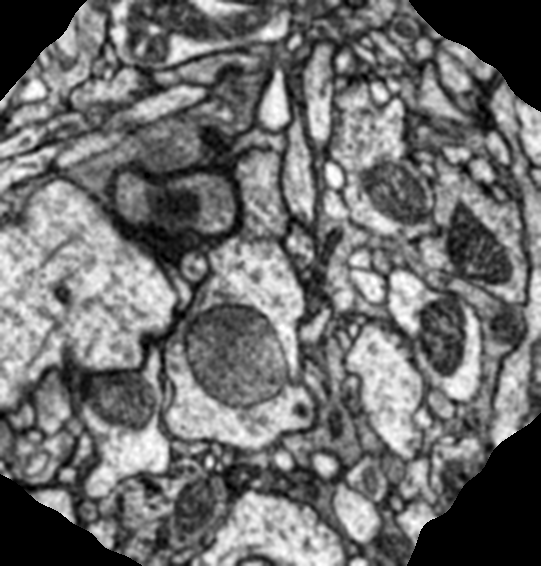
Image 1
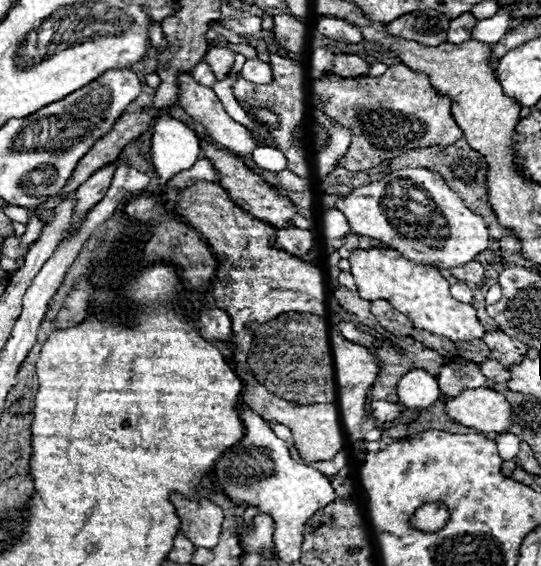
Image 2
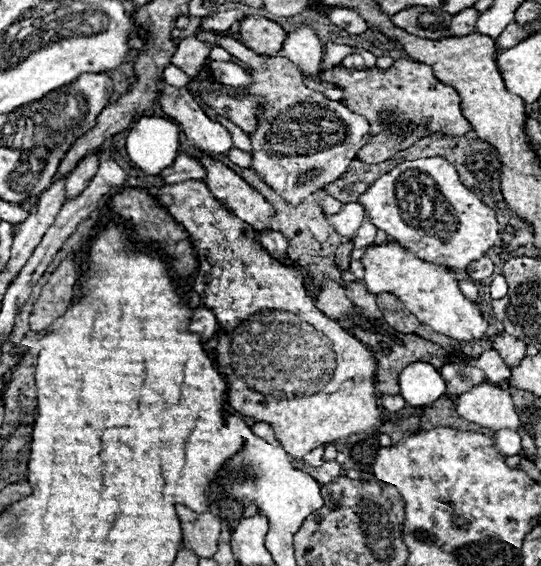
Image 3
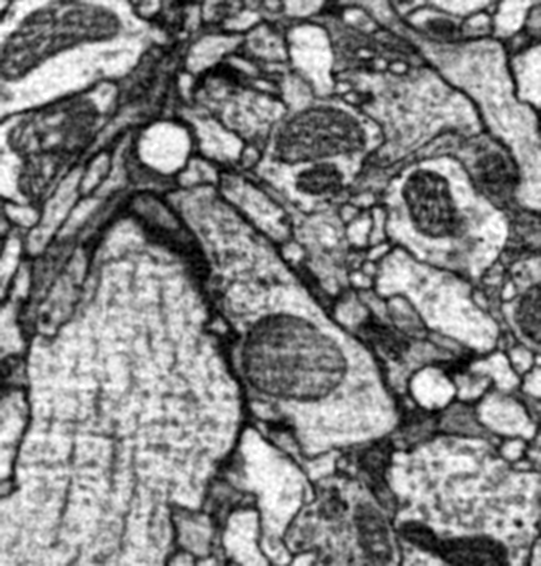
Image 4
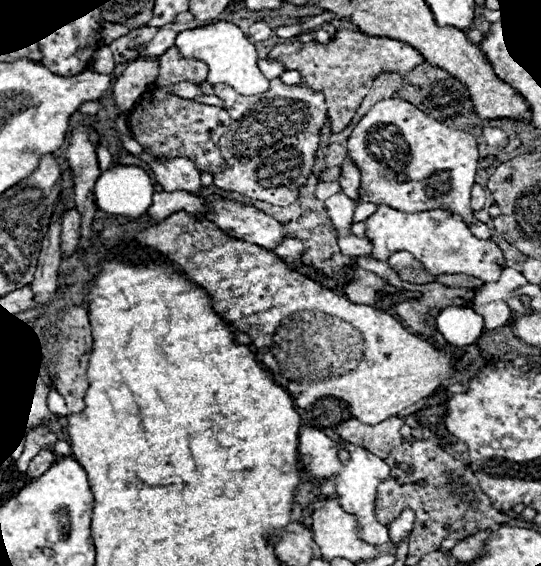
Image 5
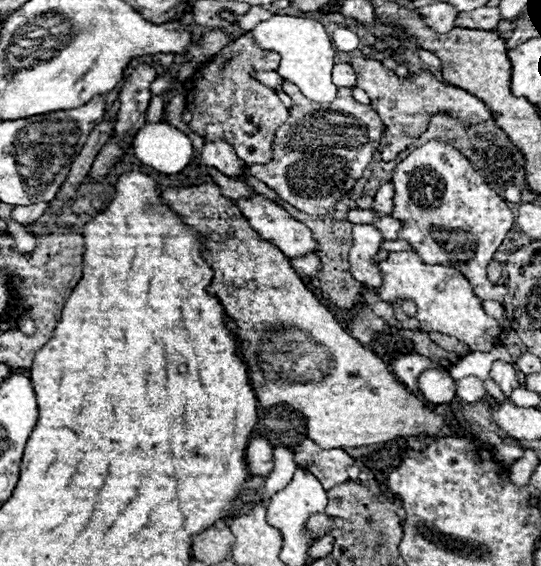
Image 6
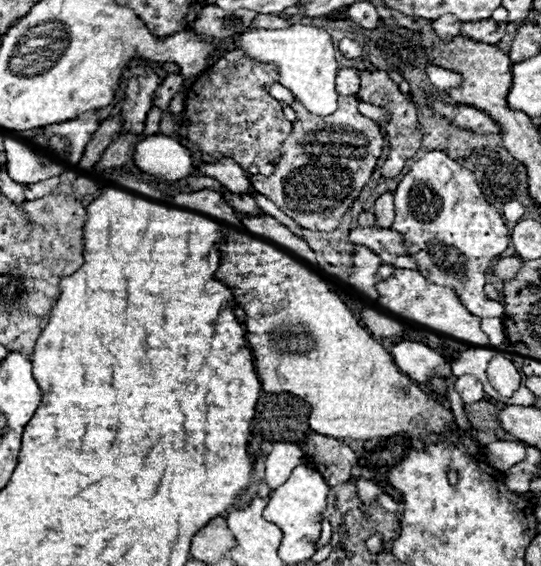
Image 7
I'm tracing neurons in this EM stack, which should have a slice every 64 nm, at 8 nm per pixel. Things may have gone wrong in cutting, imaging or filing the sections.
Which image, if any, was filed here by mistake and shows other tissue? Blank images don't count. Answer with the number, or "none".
none

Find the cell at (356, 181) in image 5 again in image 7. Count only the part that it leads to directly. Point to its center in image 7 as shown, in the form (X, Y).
(385, 213)

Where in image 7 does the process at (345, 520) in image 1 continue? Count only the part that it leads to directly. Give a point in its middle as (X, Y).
(526, 424)

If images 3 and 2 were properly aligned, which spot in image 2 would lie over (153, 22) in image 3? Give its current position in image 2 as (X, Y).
(184, 24)

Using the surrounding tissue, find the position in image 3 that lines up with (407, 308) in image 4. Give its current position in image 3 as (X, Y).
(397, 304)

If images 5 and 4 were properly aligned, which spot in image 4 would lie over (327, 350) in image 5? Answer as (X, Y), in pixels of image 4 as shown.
(300, 365)

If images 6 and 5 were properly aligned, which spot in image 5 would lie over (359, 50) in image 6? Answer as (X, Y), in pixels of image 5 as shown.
(278, 33)

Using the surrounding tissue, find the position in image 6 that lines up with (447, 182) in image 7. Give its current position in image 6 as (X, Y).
(449, 165)

